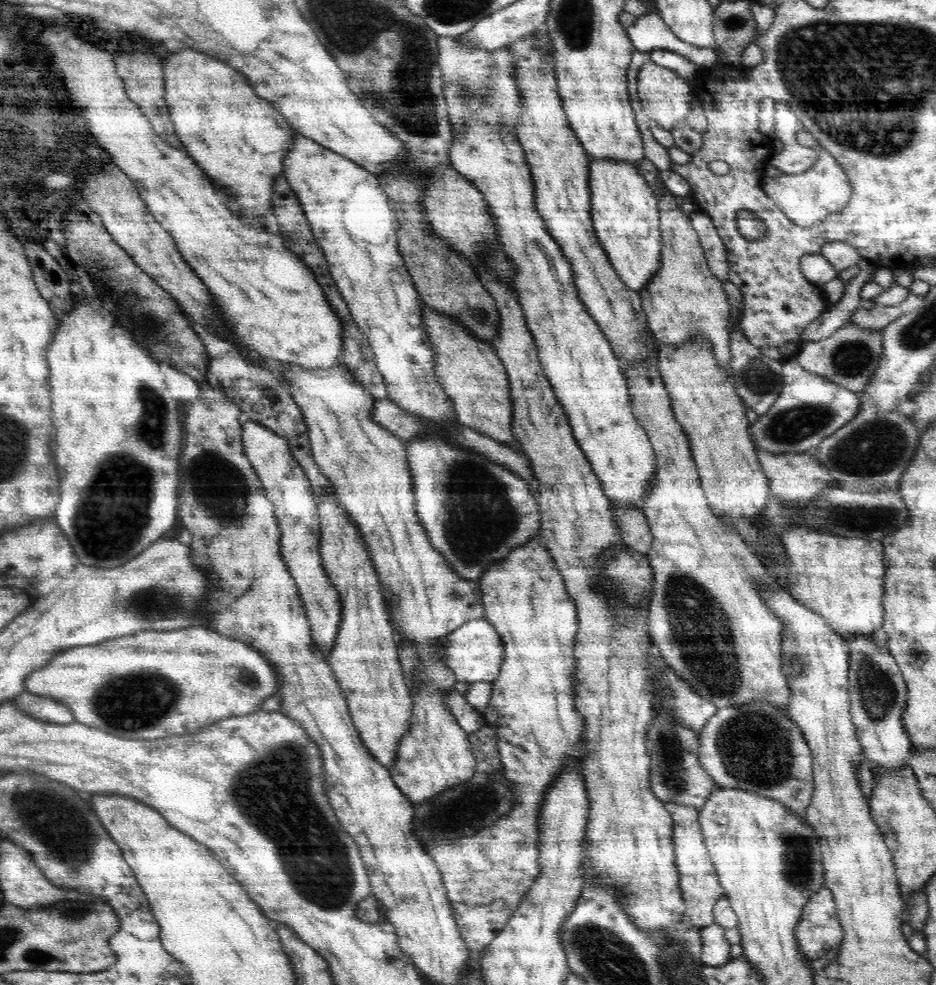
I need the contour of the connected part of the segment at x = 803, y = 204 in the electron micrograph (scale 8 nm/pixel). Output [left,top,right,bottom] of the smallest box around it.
[762,147,852,228]

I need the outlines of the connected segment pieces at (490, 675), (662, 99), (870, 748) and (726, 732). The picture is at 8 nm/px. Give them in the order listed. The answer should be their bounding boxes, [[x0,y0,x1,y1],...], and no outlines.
[[436,618,504,682],[637,62,695,130],[846,636,912,772],[699,701,814,823]]

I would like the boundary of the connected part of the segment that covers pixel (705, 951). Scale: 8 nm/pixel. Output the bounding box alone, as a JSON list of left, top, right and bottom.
[700,923,731,966]

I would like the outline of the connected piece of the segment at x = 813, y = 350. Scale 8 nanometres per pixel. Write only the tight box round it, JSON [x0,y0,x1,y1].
[794,323,882,393]

